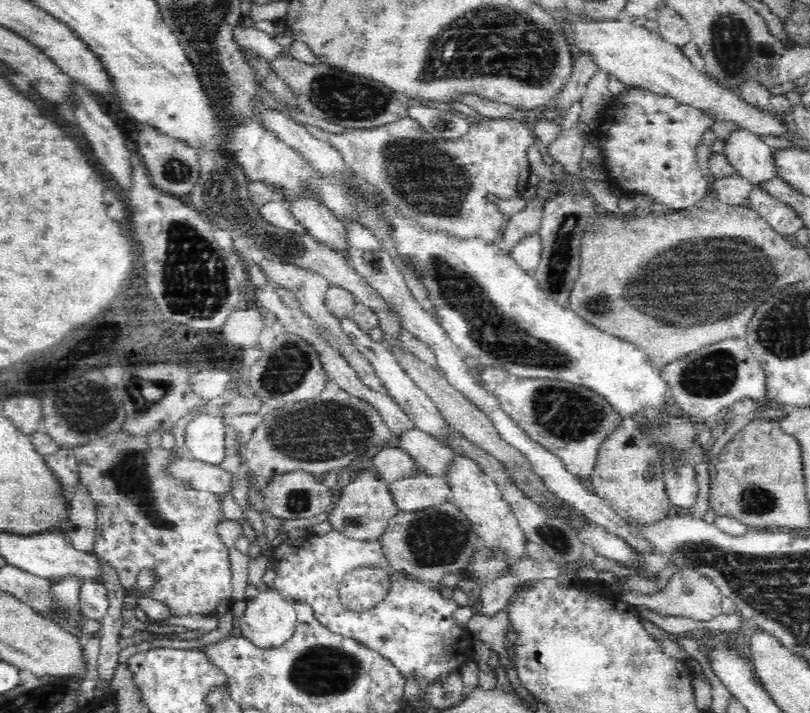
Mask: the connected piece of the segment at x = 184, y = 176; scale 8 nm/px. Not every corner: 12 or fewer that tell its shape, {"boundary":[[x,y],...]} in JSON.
{"boundary":[[149,125],[139,158],[156,188],[183,198],[201,170],[198,151]]}

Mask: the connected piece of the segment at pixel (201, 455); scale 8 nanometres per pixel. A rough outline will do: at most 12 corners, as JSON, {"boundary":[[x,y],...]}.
{"boundary":[[221,416],[193,417],[183,446],[219,465],[225,452]]}

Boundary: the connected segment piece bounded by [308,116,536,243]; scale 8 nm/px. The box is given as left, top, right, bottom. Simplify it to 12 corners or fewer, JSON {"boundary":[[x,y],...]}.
{"boundary":[[521,117],[308,127],[403,216],[491,243],[528,194]]}

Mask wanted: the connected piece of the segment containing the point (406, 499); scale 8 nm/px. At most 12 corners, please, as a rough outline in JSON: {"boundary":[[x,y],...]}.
{"boundary":[[418,471],[391,482],[394,504],[414,512],[452,501],[446,479]]}

